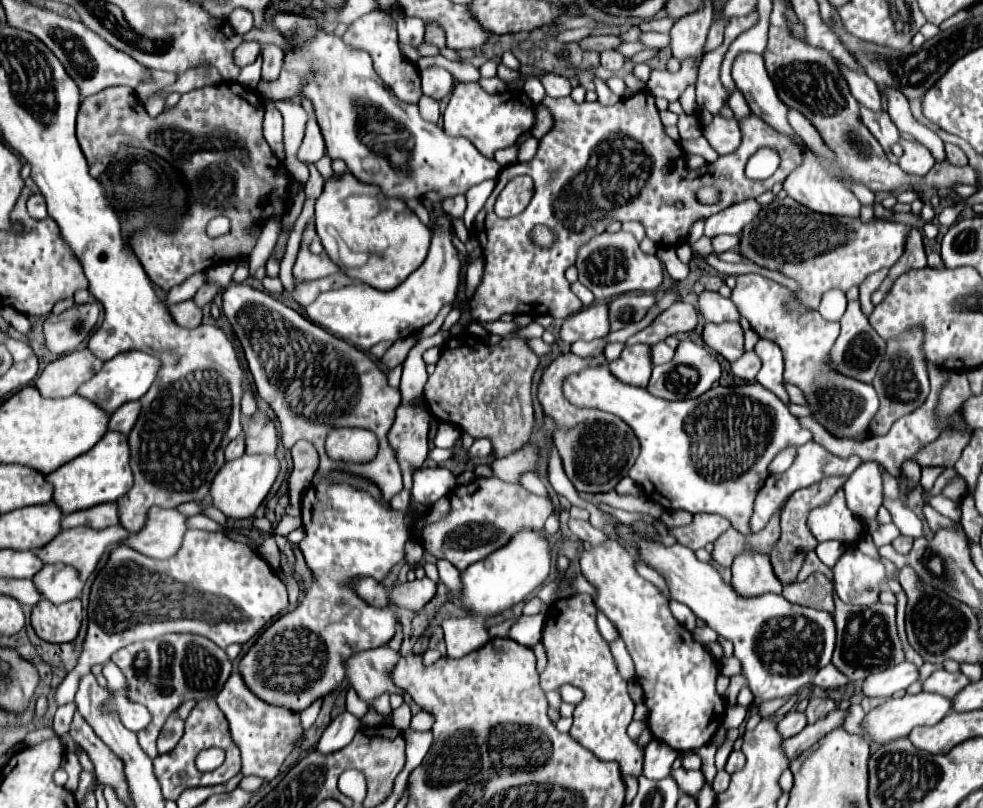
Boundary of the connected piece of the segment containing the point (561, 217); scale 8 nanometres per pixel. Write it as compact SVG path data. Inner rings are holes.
M649 91L625 97L611 107L603 107L597 101L575 103L571 97L543 97L541 105L551 111L553 127L539 141L535 157L527 163L507 165L499 173L501 179L515 175L533 177L535 195L529 207L513 219L501 219L493 209L483 209L475 217L475 233L483 249L485 267L483 279L469 299L469 311L477 321L497 321L503 313L567 317L559 333L561 341L567 345L579 339L593 341L609 333L607 305L593 303L583 307L571 293L569 281L563 277L565 269L575 263L577 249L583 243L615 221L643 223L647 237L661 247L683 243L693 221L719 213L745 197L759 197L775 183L783 183L803 163L803 153L807 151L799 137L783 135L761 117L747 115L737 121L743 139L735 153L719 157L713 165L689 169L681 147L665 135L655 99ZM767 143L781 155L781 167L765 181L749 181L745 177L745 165L749 157ZM711 179L715 179L715 183L699 183ZM701 185L721 185L721 203L701 203L697 199ZM677 199L685 203L683 209L675 207ZM539 223L557 233L557 241L551 249L539 249L529 237L531 229Z

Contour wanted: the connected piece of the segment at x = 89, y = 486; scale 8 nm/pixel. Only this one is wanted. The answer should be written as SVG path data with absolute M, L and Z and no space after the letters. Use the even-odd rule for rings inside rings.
M107 431L87 453L71 459L71 463L65 463L63 467L49 473L47 481L51 481L51 485L55 489L53 503L59 505L59 509L63 509L63 513L117 501L133 485L133 475L131 475L131 467L129 467L127 435Z

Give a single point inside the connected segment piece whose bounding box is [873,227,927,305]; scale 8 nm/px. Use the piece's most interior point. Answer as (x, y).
(913, 257)

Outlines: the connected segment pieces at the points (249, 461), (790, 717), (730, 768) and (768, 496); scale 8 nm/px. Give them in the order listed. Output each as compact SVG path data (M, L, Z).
M243 455L235 461L227 461L211 483L211 503L219 507L219 511L225 513L229 519L249 519L263 503L265 495L277 479L277 473L279 461L275 455Z
M789 711L783 719L777 721L777 729L779 729L779 733L781 733L783 739L797 735L805 725L807 725L807 719L799 711Z
M733 751L733 753L729 755L729 759L727 759L725 771L727 771L727 773L735 773L735 771L739 771L743 765L745 765L743 753L741 753L741 751Z
M801 445L799 451L797 451L797 455L795 455L793 465L791 465L785 473L769 475L767 481L765 481L765 485L763 485L763 489L759 489L759 493L757 493L757 497L755 497L755 505L753 505L753 515L751 515L751 521L749 521L751 531L753 531L753 533L761 531L761 529L767 525L769 517L777 511L777 507L779 507L791 493L795 493L797 489L809 487L809 485L813 485L813 483L817 483L817 481L821 481L821 479L825 479L825 477L831 477L831 475L847 475L847 473L851 473L853 469L857 469L857 463L859 463L859 461L863 461L863 459L857 457L857 455L851 455L851 457L847 457L847 459L841 459L841 457L831 455L831 453L825 451L823 447L817 447L817 445Z

